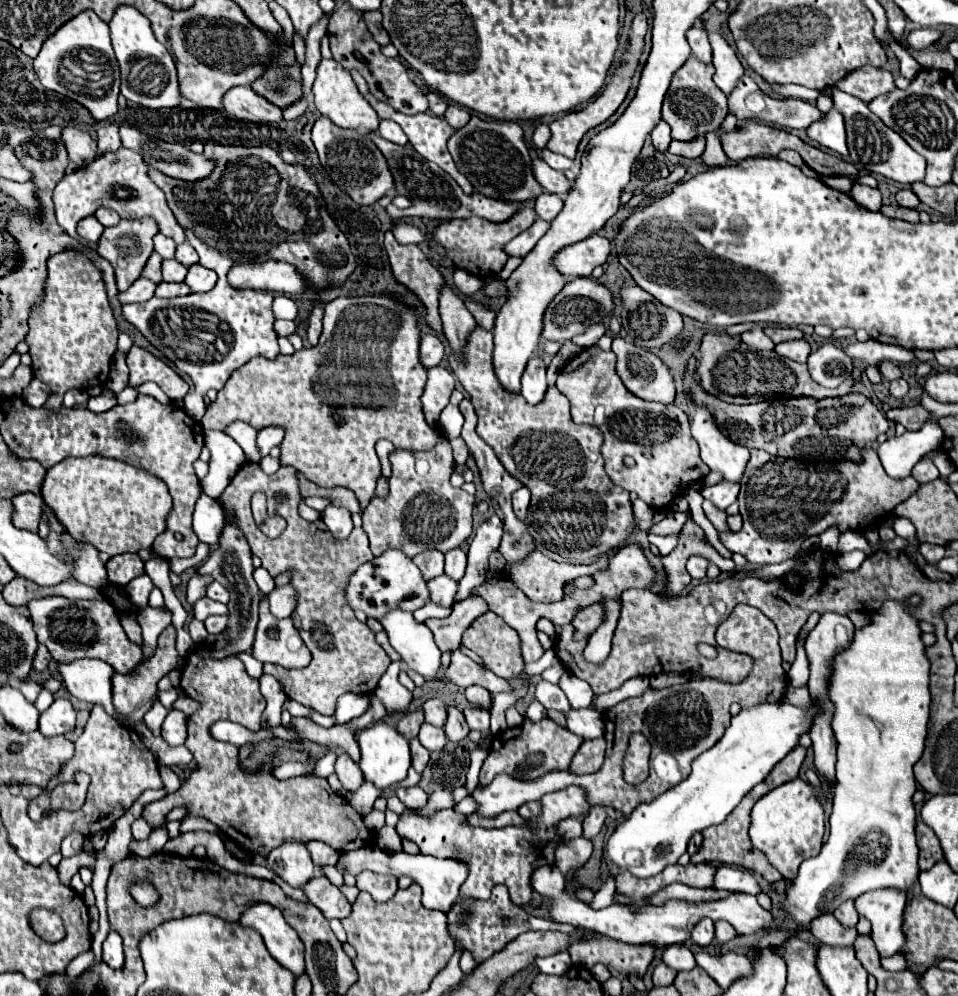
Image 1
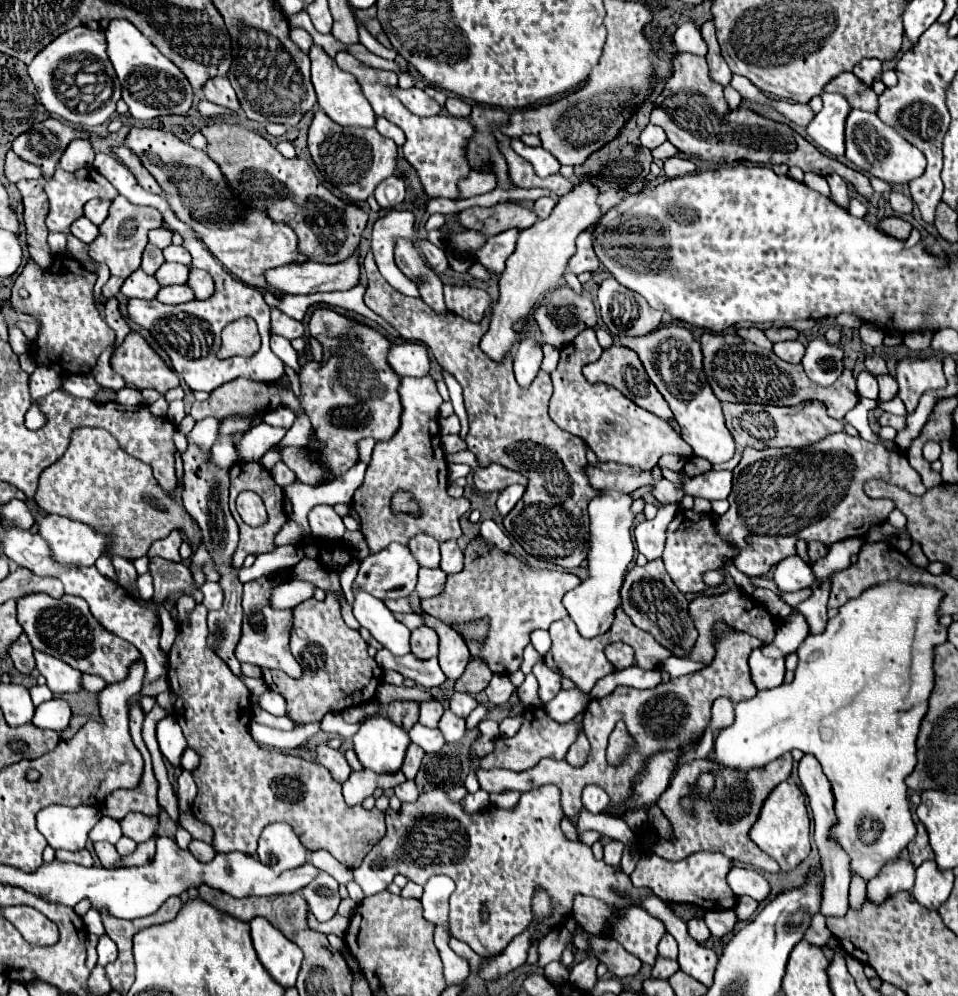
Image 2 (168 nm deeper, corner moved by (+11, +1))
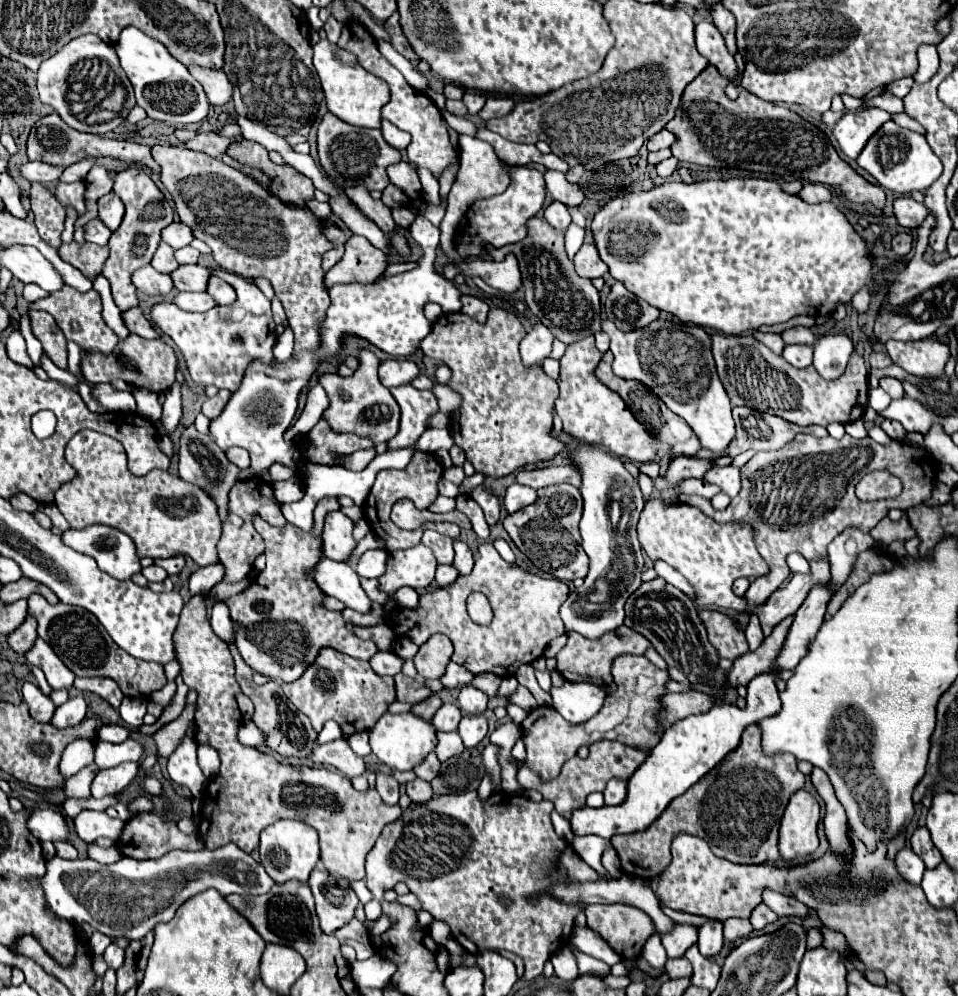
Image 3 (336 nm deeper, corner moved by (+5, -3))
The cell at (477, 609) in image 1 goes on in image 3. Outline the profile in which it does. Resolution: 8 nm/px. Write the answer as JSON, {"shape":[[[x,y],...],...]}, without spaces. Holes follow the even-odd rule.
{"shape":[[[433,635],[429,641],[425,641],[417,655],[413,657],[413,663],[417,667],[417,673],[425,679],[439,679],[441,671],[445,671],[445,663],[449,663],[453,655],[453,643],[445,635]]]}

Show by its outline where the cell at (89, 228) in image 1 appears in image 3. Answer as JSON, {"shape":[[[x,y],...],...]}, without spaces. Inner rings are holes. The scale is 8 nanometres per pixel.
{"shape":[[[91,219],[83,229],[85,229],[85,241],[95,245],[107,245],[111,237],[111,231],[99,219]]]}

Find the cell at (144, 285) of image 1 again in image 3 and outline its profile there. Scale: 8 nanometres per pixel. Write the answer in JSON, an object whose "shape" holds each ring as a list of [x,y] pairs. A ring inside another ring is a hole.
{"shape":[[[151,265],[133,273],[133,285],[137,287],[137,291],[147,295],[167,295],[173,289],[173,281],[169,279],[169,275],[153,271]]]}

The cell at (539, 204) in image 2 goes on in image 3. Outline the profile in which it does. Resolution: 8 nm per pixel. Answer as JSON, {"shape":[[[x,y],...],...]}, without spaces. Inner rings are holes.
{"shape":[[[553,201],[553,203],[545,209],[545,219],[547,219],[553,227],[557,227],[557,229],[561,229],[561,231],[565,231],[565,229],[569,227],[569,223],[571,223],[571,215],[569,215],[567,207],[565,207],[563,203],[559,203],[559,201]]]}

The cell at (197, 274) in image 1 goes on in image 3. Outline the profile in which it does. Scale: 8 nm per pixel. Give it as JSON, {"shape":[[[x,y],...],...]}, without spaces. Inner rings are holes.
{"shape":[[[209,277],[207,293],[217,301],[217,305],[229,305],[235,299],[233,287],[229,283],[225,283],[223,279],[217,279],[217,277]]]}

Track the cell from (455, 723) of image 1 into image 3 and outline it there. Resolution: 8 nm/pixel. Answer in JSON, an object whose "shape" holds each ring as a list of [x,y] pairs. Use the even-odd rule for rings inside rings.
{"shape":[[[483,715],[461,717],[457,733],[459,733],[465,747],[475,747],[487,733],[487,721],[485,721]]]}

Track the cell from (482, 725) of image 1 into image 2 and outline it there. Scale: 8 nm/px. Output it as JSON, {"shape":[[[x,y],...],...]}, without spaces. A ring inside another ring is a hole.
{"shape":[[[453,691],[451,699],[449,699],[449,707],[451,711],[457,715],[457,717],[469,717],[469,713],[477,707],[477,701],[475,697],[471,697],[469,693],[459,693],[459,691]]]}

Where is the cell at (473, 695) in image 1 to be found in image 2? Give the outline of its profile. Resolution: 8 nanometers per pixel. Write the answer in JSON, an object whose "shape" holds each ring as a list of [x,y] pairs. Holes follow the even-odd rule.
{"shape":[[[421,609],[415,611],[415,613],[423,617],[423,625],[427,625],[427,627],[431,627],[431,629],[437,631],[437,635],[441,639],[439,641],[439,645],[441,645],[439,647],[439,663],[441,663],[441,669],[443,669],[443,673],[449,679],[455,681],[455,677],[459,677],[461,671],[465,671],[465,665],[471,659],[469,657],[469,649],[467,649],[463,637],[455,629],[451,629],[449,625],[445,625],[443,621],[425,615]]]}

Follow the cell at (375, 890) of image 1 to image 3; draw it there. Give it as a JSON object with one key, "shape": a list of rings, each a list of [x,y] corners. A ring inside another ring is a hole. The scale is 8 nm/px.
{"shape":[[[477,791],[431,797],[427,803],[411,803],[401,819],[389,823],[375,847],[367,855],[367,889],[377,901],[383,893],[403,881],[415,893],[423,909],[451,927],[451,935],[469,953],[481,951],[509,951],[523,959],[525,979],[543,973],[545,961],[553,951],[565,947],[575,927],[575,915],[581,911],[577,903],[557,899],[551,889],[559,881],[585,883],[603,881],[603,877],[589,867],[569,841],[561,839],[551,825],[551,811],[555,805],[547,799],[533,803],[525,795],[493,793],[489,799],[477,799]]]}

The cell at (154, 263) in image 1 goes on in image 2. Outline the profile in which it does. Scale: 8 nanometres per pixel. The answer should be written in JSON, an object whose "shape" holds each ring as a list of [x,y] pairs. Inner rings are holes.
{"shape":[[[147,245],[145,251],[143,251],[143,263],[141,263],[141,269],[147,273],[147,275],[155,275],[155,271],[165,263],[163,259],[163,253],[161,249],[157,249],[155,245]]]}

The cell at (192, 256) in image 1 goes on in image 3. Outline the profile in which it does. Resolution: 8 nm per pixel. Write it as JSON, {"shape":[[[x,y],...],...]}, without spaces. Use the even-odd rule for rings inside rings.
{"shape":[[[183,247],[183,249],[177,249],[175,251],[175,259],[177,259],[177,263],[197,263],[197,259],[199,259],[199,251],[197,249],[193,249],[193,247]]]}

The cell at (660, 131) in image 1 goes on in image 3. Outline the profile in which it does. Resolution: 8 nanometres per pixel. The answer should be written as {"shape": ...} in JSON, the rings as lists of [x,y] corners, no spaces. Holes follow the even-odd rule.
{"shape":[[[667,129],[659,131],[657,135],[653,135],[649,141],[647,141],[647,149],[649,151],[659,151],[659,149],[665,149],[665,147],[671,147],[675,143],[675,135]]]}

